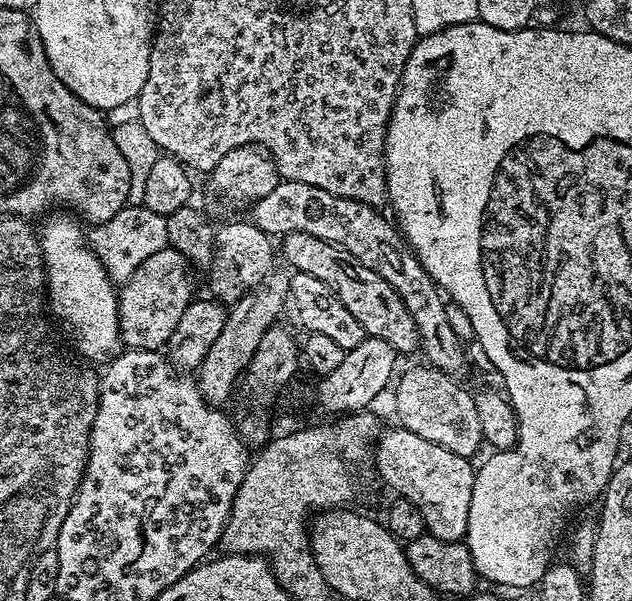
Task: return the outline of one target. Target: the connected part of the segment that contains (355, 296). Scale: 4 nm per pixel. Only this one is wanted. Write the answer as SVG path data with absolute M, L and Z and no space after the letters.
M294 232L280 239L279 254L280 257L281 254L285 257L287 265L294 266L292 269L296 273L323 280L323 284L327 284L327 288L331 288L331 292L337 295L343 308L347 308L347 312L351 312L351 316L359 320L368 337L387 340L387 344L391 344L391 348L401 356L418 349L415 320L411 320L411 312L407 312L403 300L399 300L399 292L395 292L395 288L391 288L391 284L387 284L383 276L378 276L371 272L371 268L359 264L359 260L355 260L351 252L332 246L330 242L324 242L310 234Z

